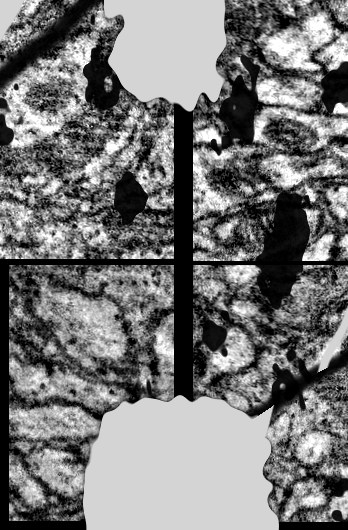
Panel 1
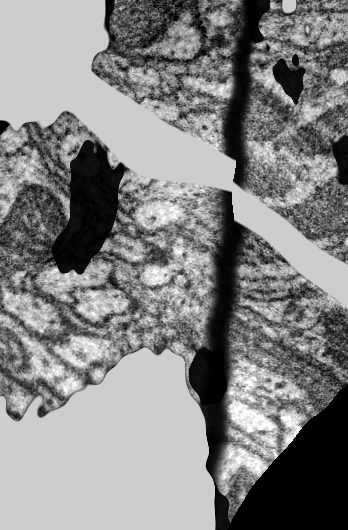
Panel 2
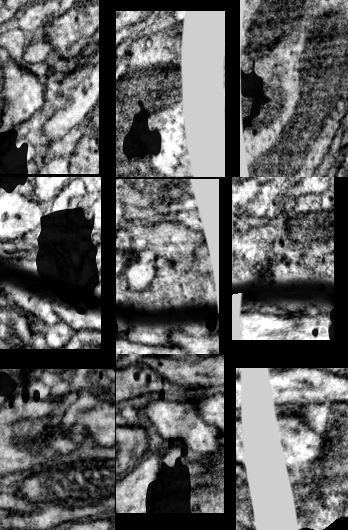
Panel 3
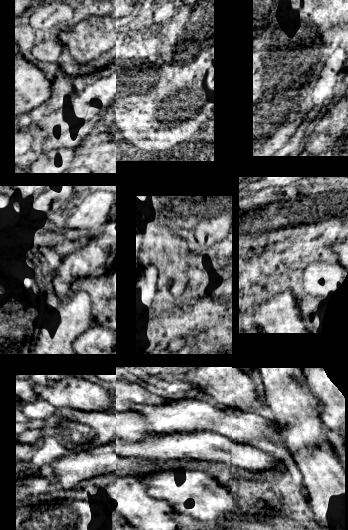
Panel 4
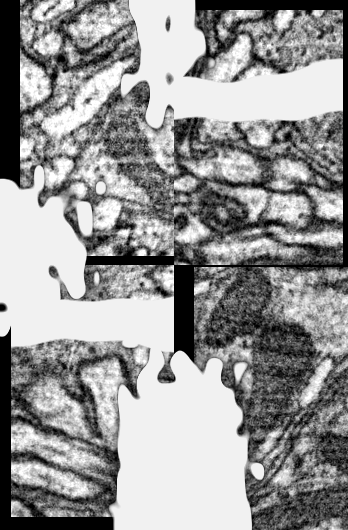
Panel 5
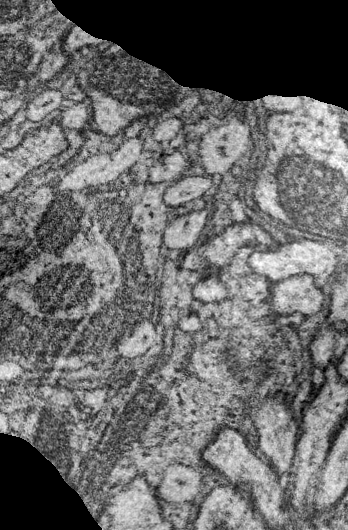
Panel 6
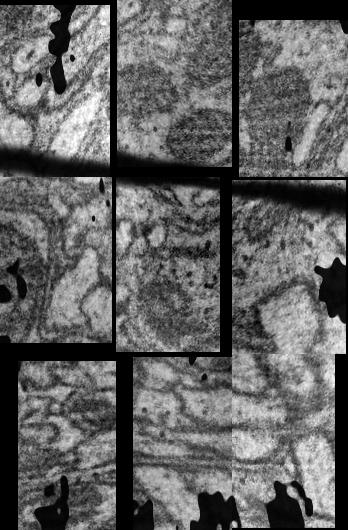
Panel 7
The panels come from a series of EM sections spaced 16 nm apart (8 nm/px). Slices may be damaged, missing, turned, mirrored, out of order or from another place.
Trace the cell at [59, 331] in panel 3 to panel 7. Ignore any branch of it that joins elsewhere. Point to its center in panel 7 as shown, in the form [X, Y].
[60, 393]

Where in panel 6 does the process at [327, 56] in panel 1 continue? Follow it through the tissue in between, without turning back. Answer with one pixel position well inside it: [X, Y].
[298, 295]

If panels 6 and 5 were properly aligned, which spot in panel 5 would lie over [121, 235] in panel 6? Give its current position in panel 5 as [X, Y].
[134, 154]

